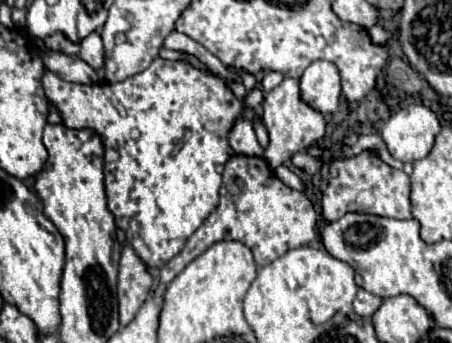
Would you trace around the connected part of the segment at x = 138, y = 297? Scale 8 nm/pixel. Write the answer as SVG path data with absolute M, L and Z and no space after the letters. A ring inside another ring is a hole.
M124 246L118 270L118 306L120 306L120 326L126 326L144 304L152 286L152 276L148 274L144 262L138 258L132 246Z

